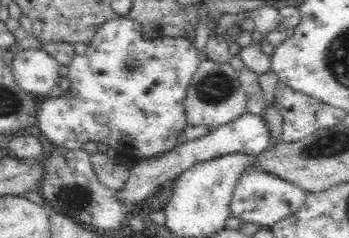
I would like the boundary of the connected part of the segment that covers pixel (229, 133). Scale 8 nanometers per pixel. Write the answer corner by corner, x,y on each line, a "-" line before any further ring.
244,112
237,120
230,122
218,129
212,130
210,134
194,140
184,141
177,144
175,149
165,152
163,155
151,159
138,159
130,165
130,176
124,184
124,189
114,191
117,200
126,203
128,207
141,206
161,185
164,185
171,178
180,176
182,172
192,168
196,163
201,163
217,156
232,153
244,153
251,157
264,152
270,146
270,134
264,118

